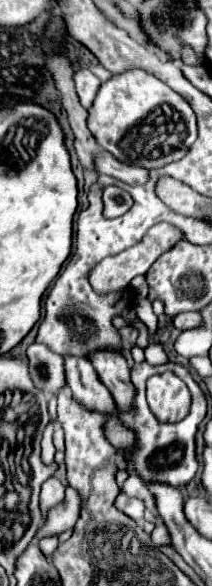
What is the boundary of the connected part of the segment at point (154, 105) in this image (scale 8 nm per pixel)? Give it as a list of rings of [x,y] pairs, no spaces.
[[[130,69],[102,83],[88,109],[88,129],[98,145],[126,165],[144,169],[164,167],[182,159],[196,141],[196,115],[192,107],[166,83],[142,69]]]

